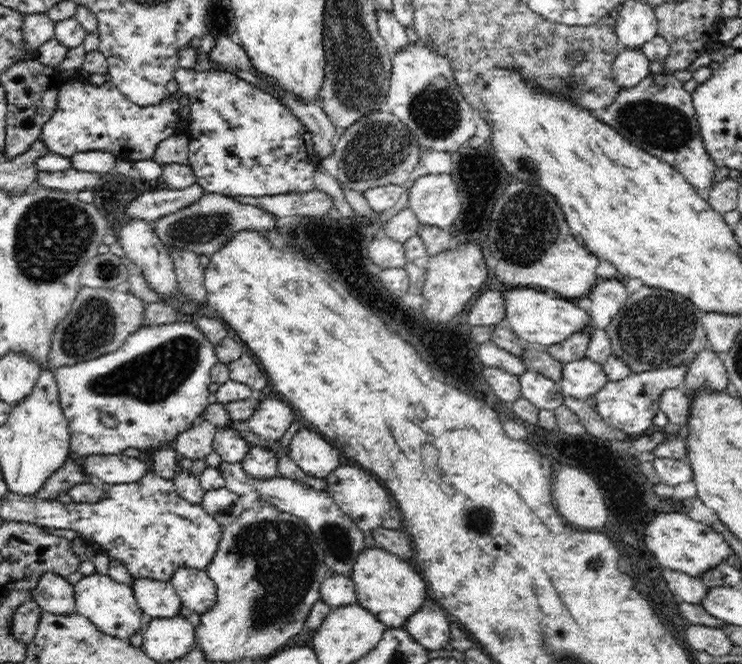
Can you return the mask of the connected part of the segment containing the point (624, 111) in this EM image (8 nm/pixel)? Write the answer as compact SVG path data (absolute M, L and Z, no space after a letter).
M650 74L637 86L620 90L600 120L638 148L681 172L694 189L709 193L713 190L716 163L704 147L692 96L673 75L662 74L658 78Z

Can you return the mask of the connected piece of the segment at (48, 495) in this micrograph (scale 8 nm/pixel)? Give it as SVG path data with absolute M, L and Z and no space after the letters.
M71 455L70 458L56 471L53 472L44 486L34 495L40 499L56 499L61 492L80 483L92 483L96 480L84 473L80 457Z

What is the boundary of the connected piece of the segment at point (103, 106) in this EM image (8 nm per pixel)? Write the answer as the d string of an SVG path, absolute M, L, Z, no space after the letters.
M67 80L59 88L56 110L50 121L43 125L40 140L48 148L48 152L64 157L71 157L77 152L104 150L117 159L132 162L150 160L162 140L166 140L170 134L176 135L179 132L181 108L178 103L181 96L180 92L177 92L175 96L168 96L160 104L141 107L125 98L110 82L105 82L104 85L90 85L84 80Z

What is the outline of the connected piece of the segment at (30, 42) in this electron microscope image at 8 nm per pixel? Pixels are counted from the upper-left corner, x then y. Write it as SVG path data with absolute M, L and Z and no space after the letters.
M47 13L25 15L21 47L26 51L25 60L35 59L38 46L55 37L55 22Z

